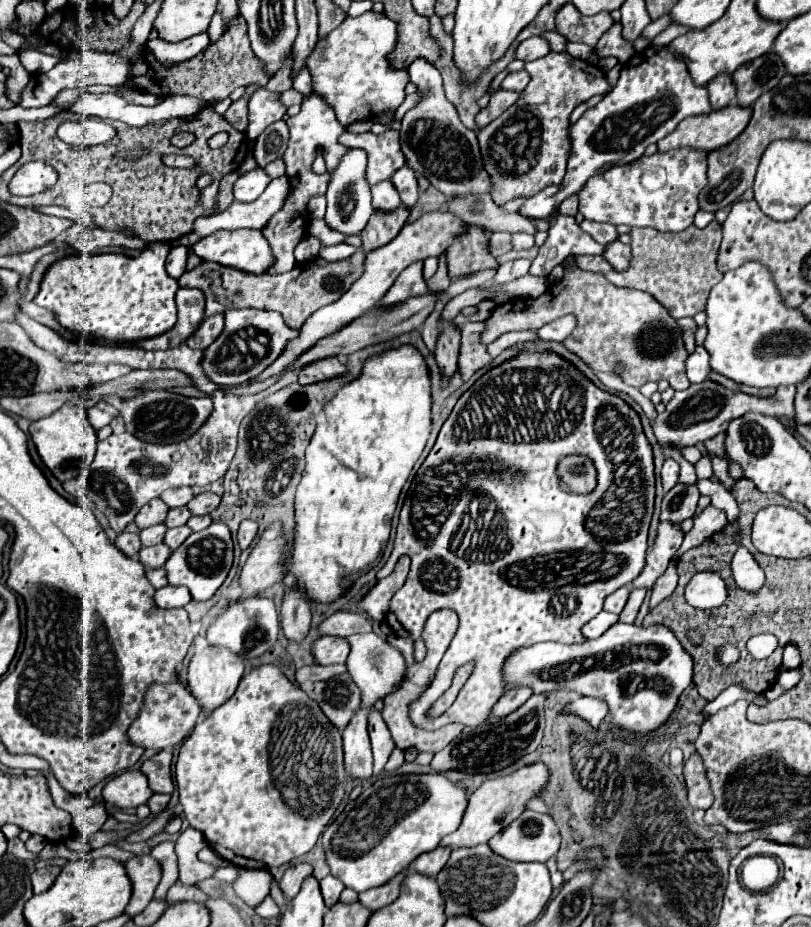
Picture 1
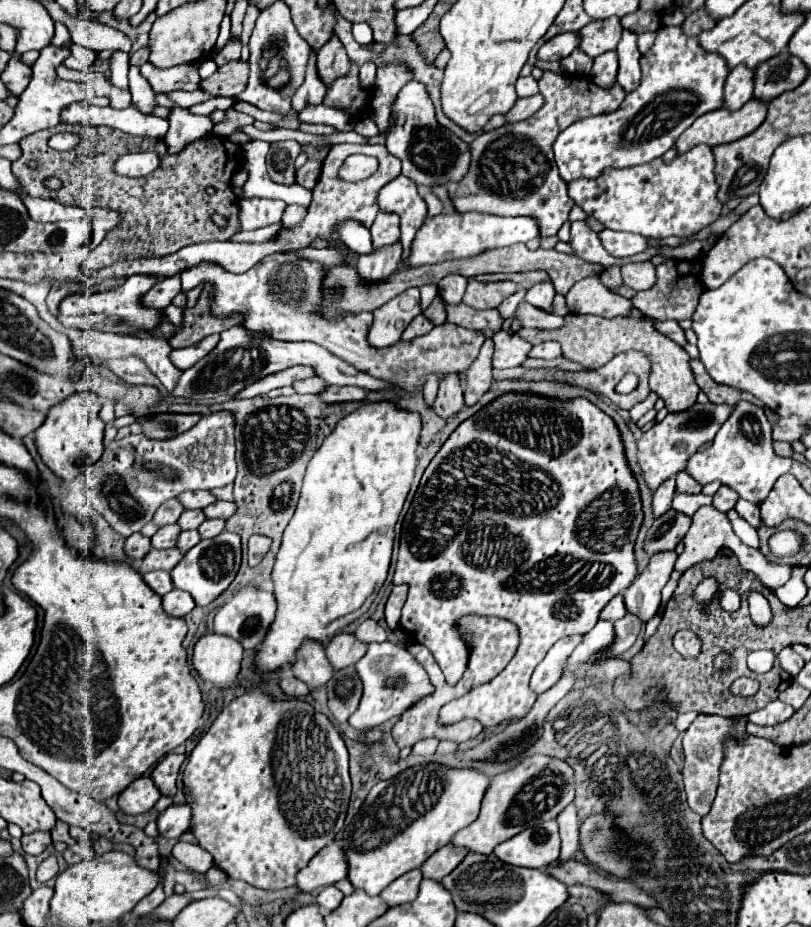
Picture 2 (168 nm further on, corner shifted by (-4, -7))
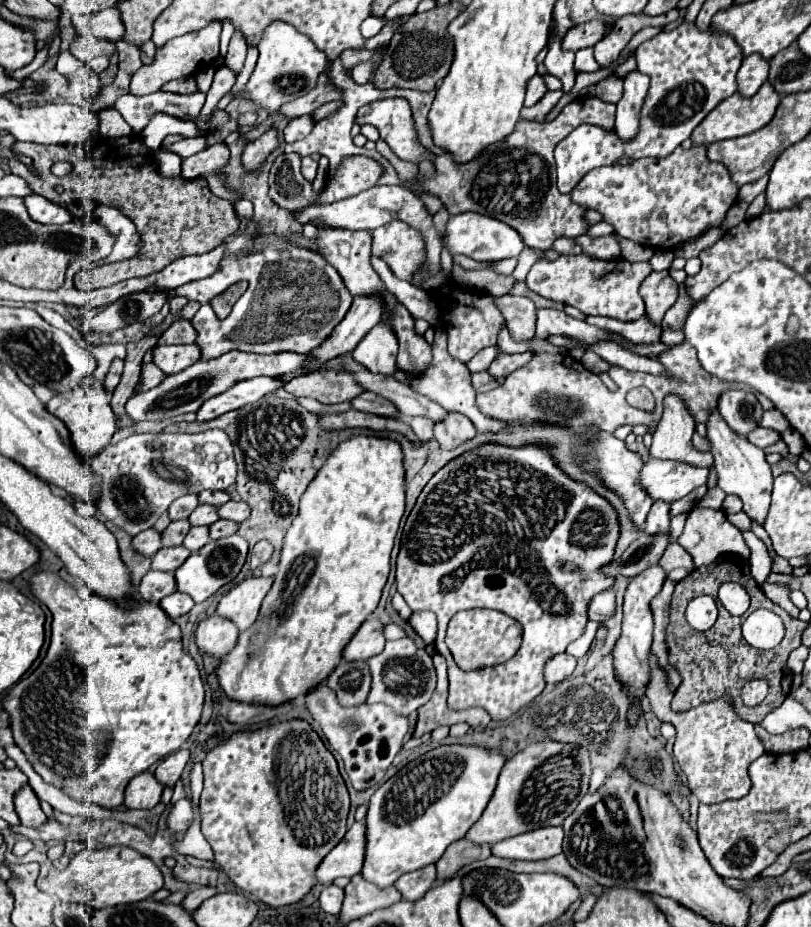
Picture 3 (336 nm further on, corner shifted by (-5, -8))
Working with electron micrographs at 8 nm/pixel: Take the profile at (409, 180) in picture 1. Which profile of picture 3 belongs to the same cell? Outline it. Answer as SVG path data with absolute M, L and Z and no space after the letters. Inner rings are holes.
M374 186L366 192L360 192L358 196L346 198L346 200L338 200L334 204L312 204L306 210L294 212L292 214L300 224L314 224L314 226L326 226L326 228L342 228L342 230L374 230L390 220L402 220L406 224L410 224L412 228L420 230L424 240L426 240L426 268L430 268L430 274L434 274L438 270L440 264L440 252L444 248L442 238L438 234L438 230L432 224L432 216L426 210L424 202L414 196L412 192L408 192L404 186Z

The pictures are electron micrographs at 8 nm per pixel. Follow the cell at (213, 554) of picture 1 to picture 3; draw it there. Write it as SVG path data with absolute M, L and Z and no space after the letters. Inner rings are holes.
M234 534L230 538L210 540L204 548L200 548L194 554L190 554L190 558L176 570L178 590L188 594L194 602L204 602L218 588L222 588L224 584L234 580L234 576L242 570L242 566L246 562L246 554L248 554L248 542L238 534Z

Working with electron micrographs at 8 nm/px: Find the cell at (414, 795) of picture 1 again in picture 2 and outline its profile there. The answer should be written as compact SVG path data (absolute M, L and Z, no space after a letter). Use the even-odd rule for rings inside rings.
M437 763L415 765L393 779L379 781L341 837L351 885L367 895L379 895L397 877L421 867L429 851L433 855L459 829L477 819L487 785L489 777L479 771L449 769Z

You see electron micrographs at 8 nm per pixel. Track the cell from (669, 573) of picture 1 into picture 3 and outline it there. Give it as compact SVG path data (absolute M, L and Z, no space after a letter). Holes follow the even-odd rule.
M650 654L652 678L648 684L648 700L654 714L660 722L670 722L676 728L674 758L680 764L680 770L688 778L690 792L698 796L702 804L720 804L724 800L736 800L750 792L748 766L764 754L764 746L756 736L756 730L750 722L742 720L732 704L732 696L720 696L712 702L704 702L686 712L674 712L670 708L672 694L666 690L664 672L656 666L656 658Z

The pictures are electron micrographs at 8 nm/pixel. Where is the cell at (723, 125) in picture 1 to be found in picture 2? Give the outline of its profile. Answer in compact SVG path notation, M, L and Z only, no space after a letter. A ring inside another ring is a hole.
M751 99L747 101L739 111L729 111L725 107L705 113L695 123L681 133L681 137L675 143L677 153L685 153L691 147L705 143L709 147L717 147L723 143L737 141L749 133L753 133L767 115L767 105Z

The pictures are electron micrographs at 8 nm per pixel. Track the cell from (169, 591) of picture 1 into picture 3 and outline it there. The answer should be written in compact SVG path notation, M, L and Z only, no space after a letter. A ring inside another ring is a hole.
M174 592L170 596L166 596L162 602L160 602L162 610L166 610L166 616L176 620L180 618L182 614L190 612L192 606L194 606L194 600L188 596L188 594L182 594L182 592Z

